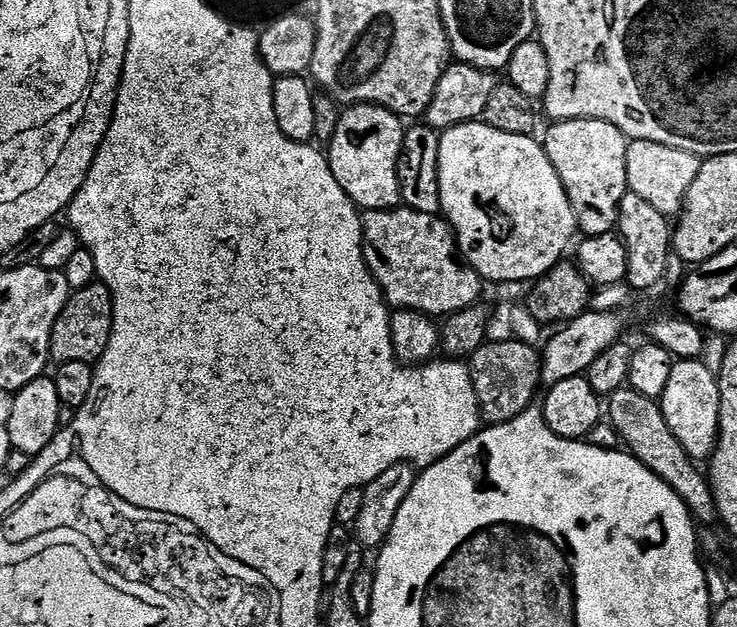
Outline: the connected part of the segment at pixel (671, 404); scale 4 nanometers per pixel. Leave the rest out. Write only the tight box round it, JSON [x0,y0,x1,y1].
[658,359,720,462]

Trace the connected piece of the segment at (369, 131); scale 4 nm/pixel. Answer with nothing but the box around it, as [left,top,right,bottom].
[326,104,405,209]

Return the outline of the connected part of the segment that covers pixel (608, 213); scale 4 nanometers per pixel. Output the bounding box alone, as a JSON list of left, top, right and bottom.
[542,120,630,236]

